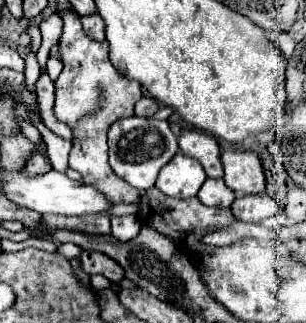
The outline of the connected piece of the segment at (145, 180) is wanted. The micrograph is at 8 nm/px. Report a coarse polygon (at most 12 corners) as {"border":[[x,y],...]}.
{"border":[[127,117],[109,129],[109,165],[155,187],[177,153],[167,121]]}

